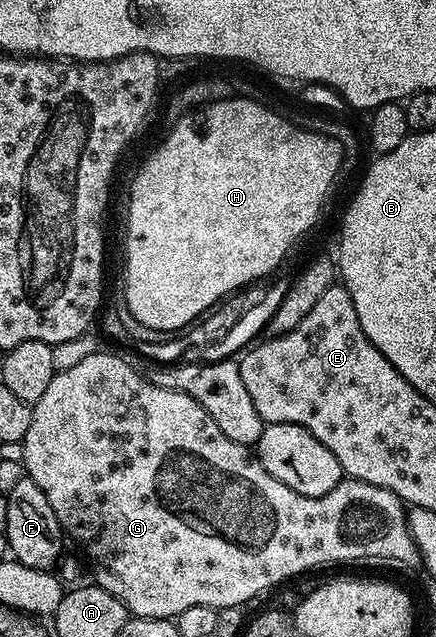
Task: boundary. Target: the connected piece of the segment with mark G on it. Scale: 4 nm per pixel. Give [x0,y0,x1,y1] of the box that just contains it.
[20,352,419,620]

